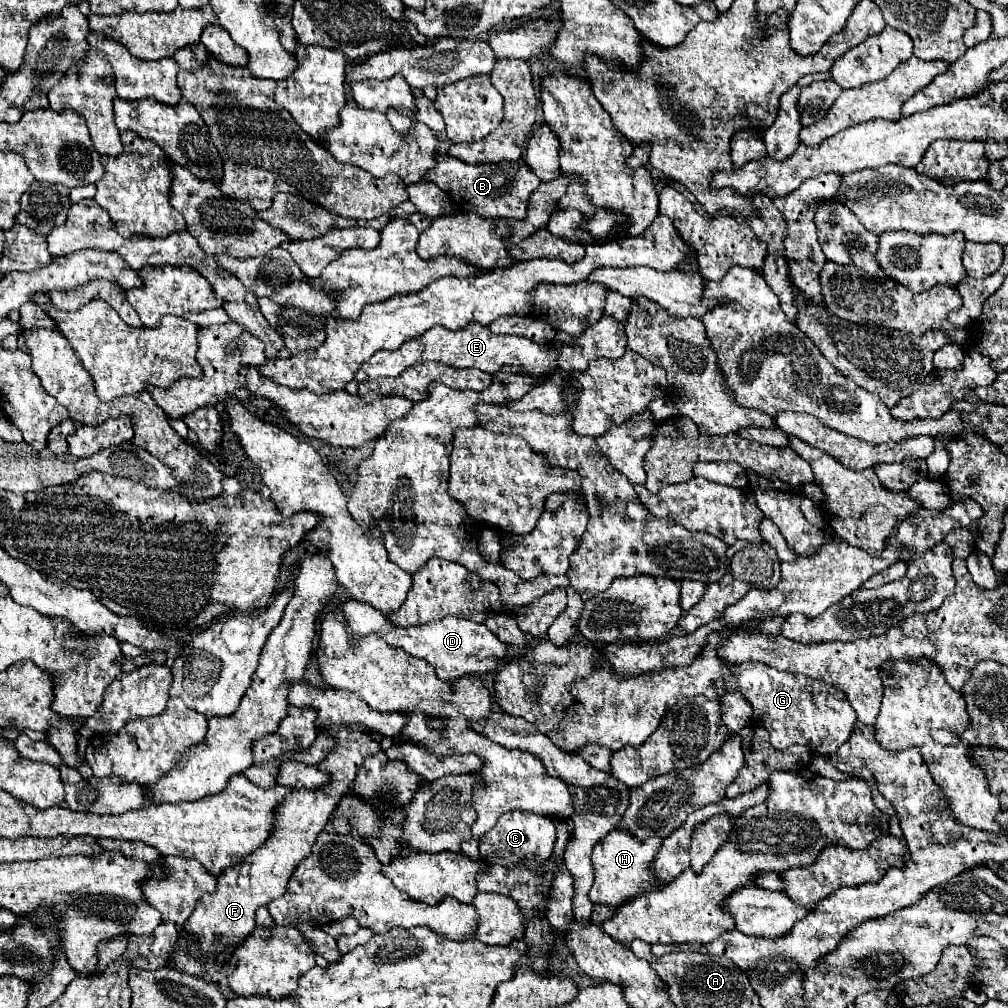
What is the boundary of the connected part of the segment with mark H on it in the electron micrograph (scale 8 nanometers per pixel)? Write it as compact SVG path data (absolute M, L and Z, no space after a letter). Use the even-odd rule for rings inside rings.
M613 828L601 842L595 844L593 848L593 870L595 870L595 882L589 890L589 898L595 904L609 904L617 906L627 898L633 898L641 892L651 892L657 890L661 884L655 882L655 878L649 874L649 864L653 862L657 848L661 846L661 838L647 838L639 840L633 836L629 830L623 828Z

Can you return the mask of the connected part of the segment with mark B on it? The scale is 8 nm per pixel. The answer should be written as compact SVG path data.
M435 154L435 168L427 170L425 180L431 180L441 190L445 190L453 202L457 202L463 210L475 212L483 218L515 218L521 220L527 212L529 194L539 186L539 178L521 162L499 162L499 164L467 164L459 158L451 158L447 154Z

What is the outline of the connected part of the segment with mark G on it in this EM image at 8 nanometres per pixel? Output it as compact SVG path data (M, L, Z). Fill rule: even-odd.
M761 662L733 666L733 676L727 678L727 690L739 690L751 702L751 722L755 726L763 726L771 734L771 744L775 750L803 744L815 754L819 752L831 756L843 742L847 742L857 722L857 714L849 702L827 684L803 674L775 670Z

